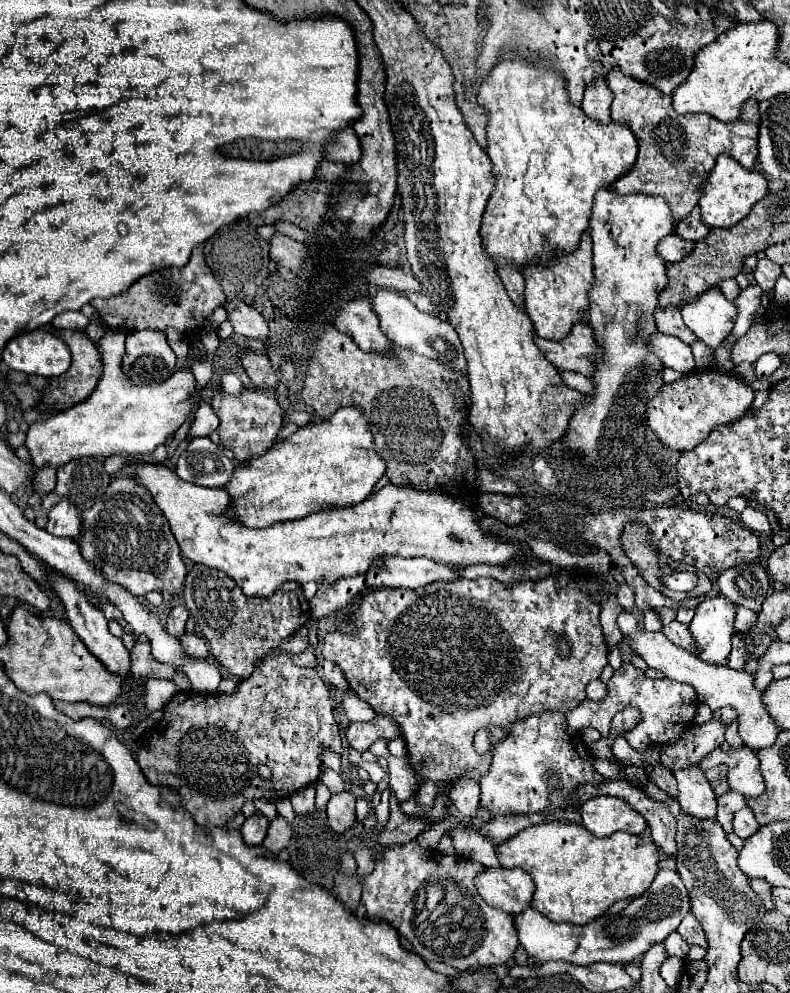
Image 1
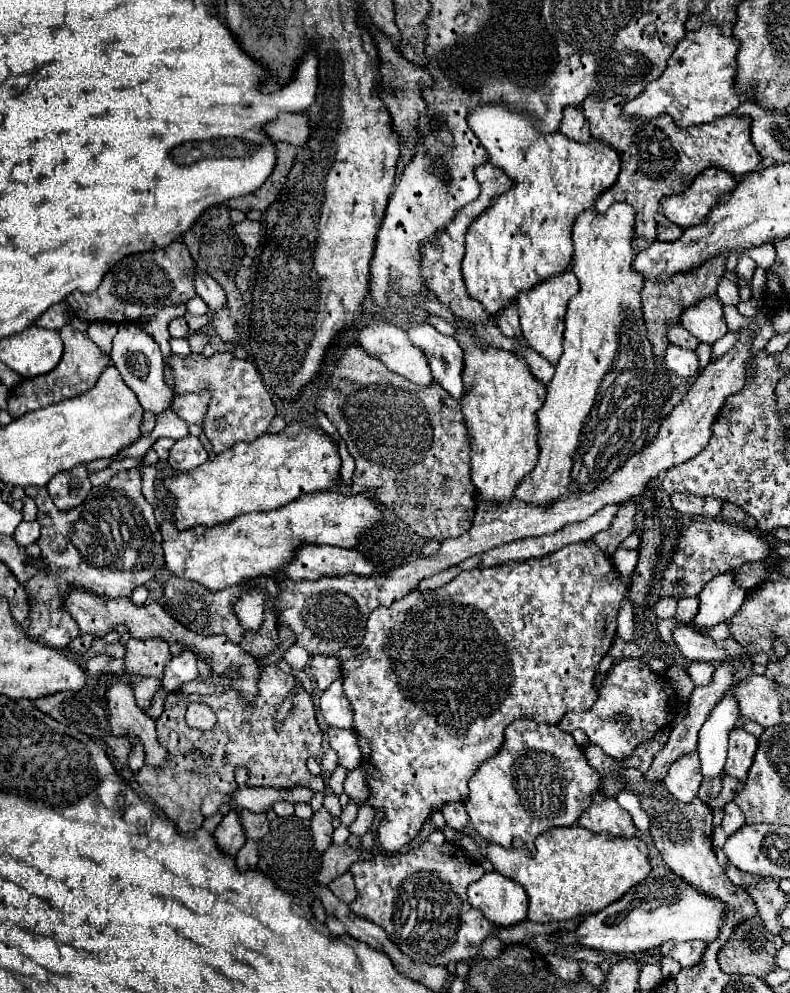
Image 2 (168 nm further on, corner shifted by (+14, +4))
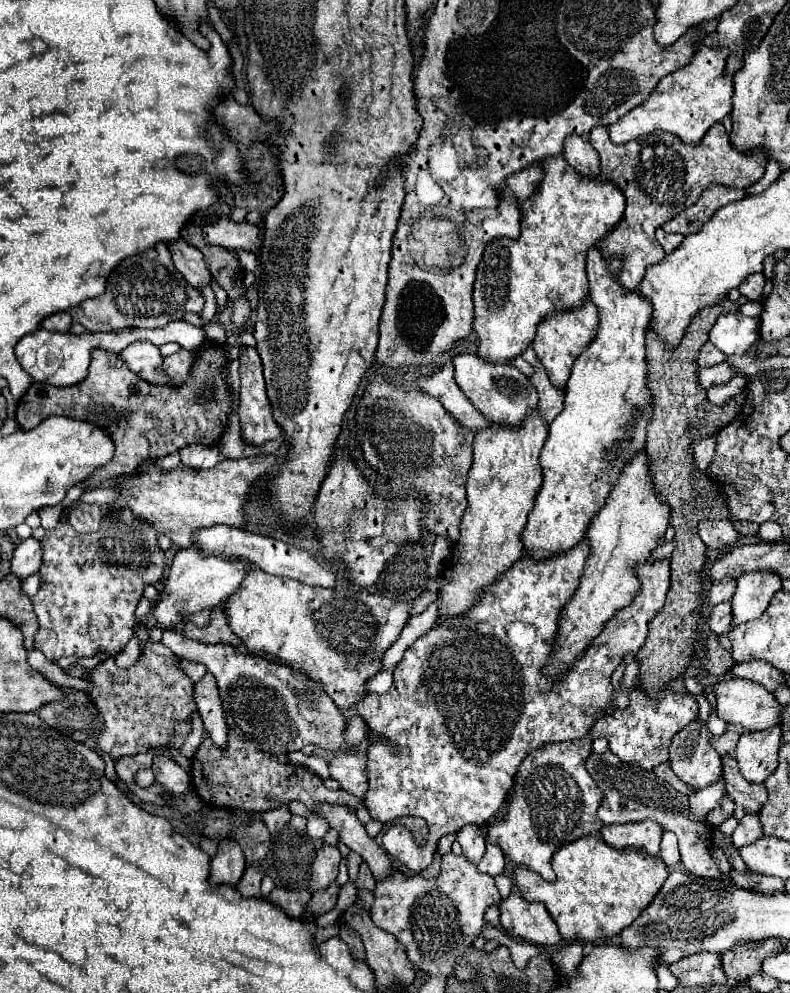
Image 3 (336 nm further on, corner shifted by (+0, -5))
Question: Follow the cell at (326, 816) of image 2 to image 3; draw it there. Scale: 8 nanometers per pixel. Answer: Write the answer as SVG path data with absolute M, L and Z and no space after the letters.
M323 845L317 851L317 857L313 861L313 877L309 883L311 893L327 889L335 881L335 877L339 873L339 861L341 861L341 853L337 847Z

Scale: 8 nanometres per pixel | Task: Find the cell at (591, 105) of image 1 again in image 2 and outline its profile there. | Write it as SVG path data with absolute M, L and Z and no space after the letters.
M567 106L565 108L563 122L561 122L559 130L577 142L587 142L591 138L589 120L585 118L581 106Z

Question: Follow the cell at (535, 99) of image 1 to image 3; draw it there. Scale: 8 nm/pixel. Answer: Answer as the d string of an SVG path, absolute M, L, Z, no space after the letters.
M563 155L545 159L541 165L545 173L537 187L537 195L521 205L523 235L519 235L517 241L497 239L495 243L489 243L477 269L473 289L473 331L477 335L477 357L495 365L507 365L511 359L519 357L533 343L537 325L551 313L581 307L589 299L585 277L587 251L595 247L607 235L607 231L611 231L623 219L625 211L623 193L613 183L601 179L579 179L579 175L575 177L575 171L567 167Z

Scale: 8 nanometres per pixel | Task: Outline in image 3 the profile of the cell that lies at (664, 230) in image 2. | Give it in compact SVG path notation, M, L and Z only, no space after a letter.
M661 229L657 231L657 241L663 245L665 253L671 253L675 247L679 247L679 243L683 241L683 235L667 235Z

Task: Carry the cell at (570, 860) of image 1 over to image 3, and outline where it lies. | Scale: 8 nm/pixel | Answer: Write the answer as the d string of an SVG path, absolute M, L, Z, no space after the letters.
M587 835L563 845L553 855L553 871L556 879L553 883L547 883L539 875L535 875L535 871L531 873L525 867L515 867L515 881L523 899L531 903L537 901L547 907L565 941L597 941L619 935L621 929L629 927L639 917L643 907L647 907L653 901L653 897L659 893L661 885L669 875L667 867L659 857L647 855L641 849L613 849L597 835Z

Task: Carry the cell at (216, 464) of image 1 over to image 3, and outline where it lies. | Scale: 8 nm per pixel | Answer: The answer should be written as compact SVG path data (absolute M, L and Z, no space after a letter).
M187 445L179 451L181 463L193 469L209 469L219 463L219 449L217 447L203 447L203 445Z

